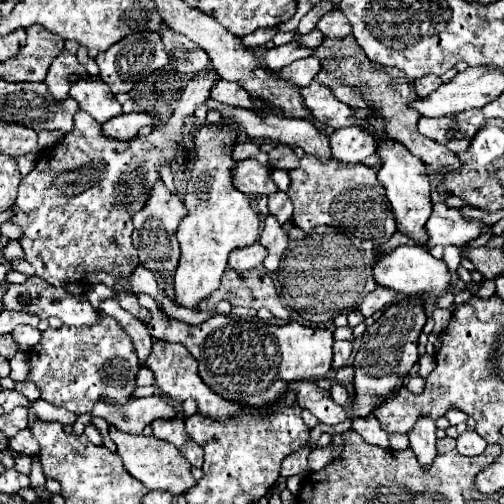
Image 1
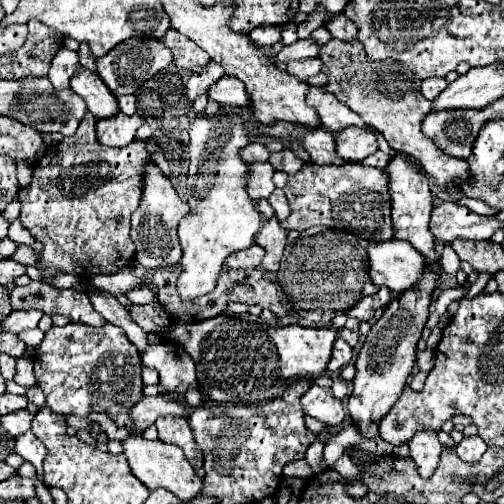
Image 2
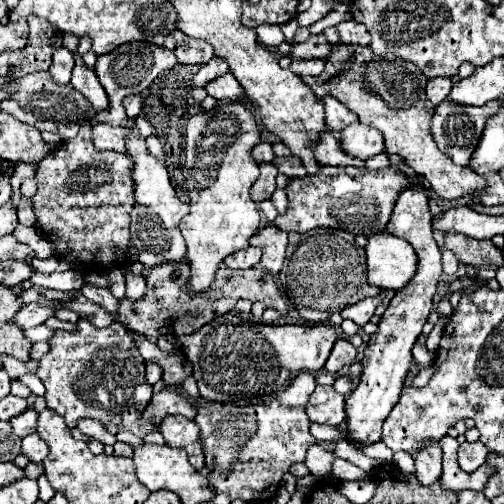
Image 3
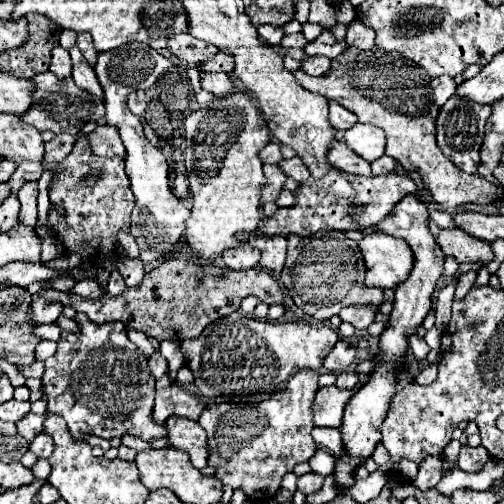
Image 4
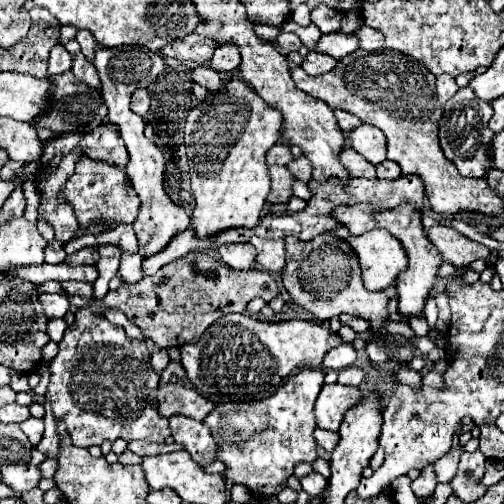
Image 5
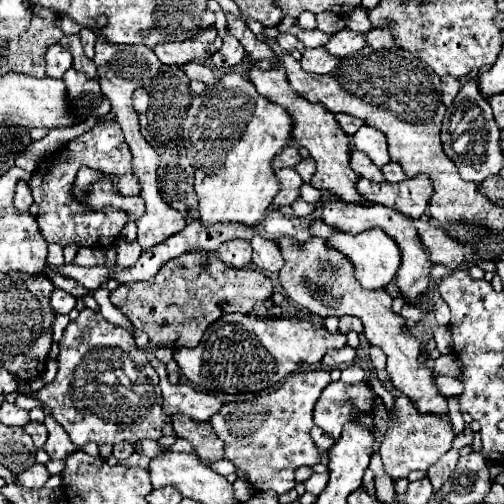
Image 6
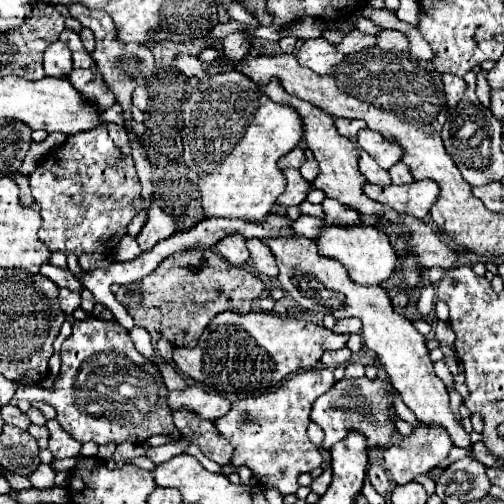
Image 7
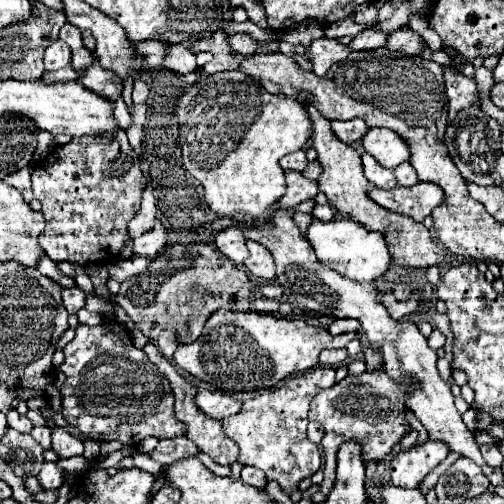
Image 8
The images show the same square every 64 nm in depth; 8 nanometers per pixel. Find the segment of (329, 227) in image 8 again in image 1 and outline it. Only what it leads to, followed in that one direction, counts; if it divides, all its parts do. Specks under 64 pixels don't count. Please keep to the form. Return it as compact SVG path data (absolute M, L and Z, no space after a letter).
M402 246L392 250L388 256L380 256L374 264L374 278L380 286L392 288L404 296L442 296L452 284L450 270L444 260L436 260L422 246Z

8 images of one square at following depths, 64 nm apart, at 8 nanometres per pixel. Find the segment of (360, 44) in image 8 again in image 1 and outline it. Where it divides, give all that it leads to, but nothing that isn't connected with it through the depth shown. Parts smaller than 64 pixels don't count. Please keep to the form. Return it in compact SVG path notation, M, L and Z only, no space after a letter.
M296 42L284 44L284 46L276 46L276 48L268 48L262 52L262 64L272 70L272 72L280 72L280 68L292 64L294 60L306 58L310 56L312 50L310 48L302 48Z

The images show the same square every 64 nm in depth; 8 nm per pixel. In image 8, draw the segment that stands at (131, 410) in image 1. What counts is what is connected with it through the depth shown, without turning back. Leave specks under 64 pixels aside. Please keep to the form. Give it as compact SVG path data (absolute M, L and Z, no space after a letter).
M200 390L196 396L194 396L194 404L206 414L206 416L212 416L216 420L222 420L226 416L232 416L240 410L242 402L240 400L234 400L234 398L228 398L220 392L210 392L210 390Z

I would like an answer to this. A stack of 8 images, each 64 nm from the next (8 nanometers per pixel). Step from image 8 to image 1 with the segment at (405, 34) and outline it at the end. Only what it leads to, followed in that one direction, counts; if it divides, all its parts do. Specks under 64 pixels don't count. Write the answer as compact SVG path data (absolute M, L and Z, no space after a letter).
M334 8L334 10L326 12L326 14L318 20L316 28L318 28L324 36L340 36L340 38L342 38L342 36L350 34L348 18L346 18L346 16L342 16L342 12L340 12L338 8Z

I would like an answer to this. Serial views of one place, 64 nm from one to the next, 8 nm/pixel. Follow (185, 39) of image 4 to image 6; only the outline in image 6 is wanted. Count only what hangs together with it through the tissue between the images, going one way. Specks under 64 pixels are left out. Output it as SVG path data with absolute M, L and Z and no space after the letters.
M217 29L200 31L194 38L184 42L166 42L154 48L156 56L164 64L186 64L186 62L208 62L210 46L217 37Z

